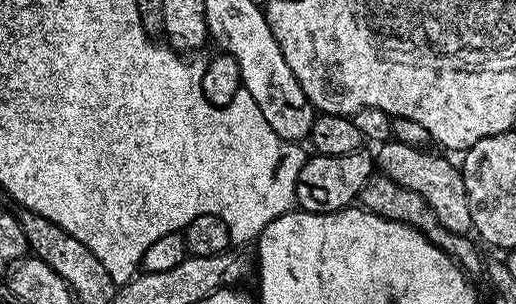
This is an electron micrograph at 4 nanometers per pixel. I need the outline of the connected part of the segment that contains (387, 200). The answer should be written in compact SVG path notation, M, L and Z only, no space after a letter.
M378 173L371 177L364 185L364 189L360 189L357 202L363 211L371 211L388 221L396 221L416 229L429 243L436 245L442 252L450 256L463 272L471 273L470 271L477 269L478 255L474 252L475 240L444 229L444 225L440 225L436 213L432 213L424 197L420 197L418 193L412 193L410 189L404 189L402 185L396 185L396 181L392 181L386 175Z

